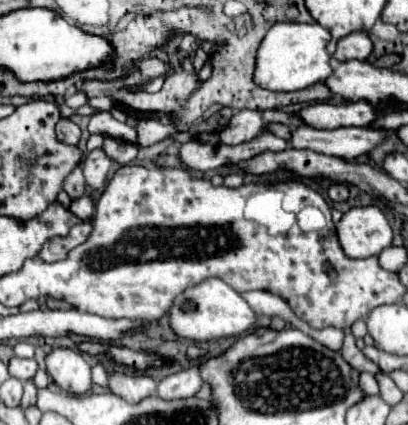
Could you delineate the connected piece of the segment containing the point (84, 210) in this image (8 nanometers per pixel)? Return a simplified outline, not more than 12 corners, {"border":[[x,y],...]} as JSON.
{"border":[[90,195],[74,199],[70,211],[80,219],[90,221],[94,201]]}

